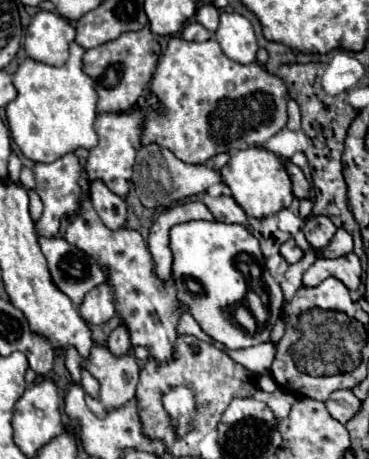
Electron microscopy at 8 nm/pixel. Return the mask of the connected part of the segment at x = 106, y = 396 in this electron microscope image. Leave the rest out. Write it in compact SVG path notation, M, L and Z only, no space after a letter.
M94 344L90 350L88 358L82 358L78 354L78 350L74 346L68 346L64 352L64 364L68 368L68 372L72 374L74 382L80 382L80 368L86 366L92 376L100 382L100 398L88 398L88 408L96 414L96 416L104 416L108 410L112 408L120 408L124 406L136 392L136 384L138 384L138 372L140 366L136 362L136 358L132 354L124 354L124 356L114 356L108 346L104 344Z

